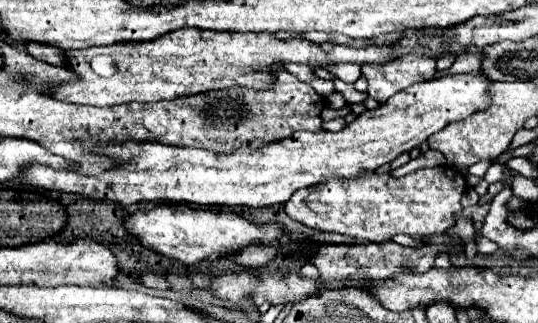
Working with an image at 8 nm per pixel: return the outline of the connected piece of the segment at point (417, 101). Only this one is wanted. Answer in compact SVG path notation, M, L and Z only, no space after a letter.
M447 74L437 80L419 82L391 96L375 110L359 114L339 132L295 132L289 138L275 140L259 150L217 154L199 148L127 140L123 144L99 148L101 156L115 160L113 168L101 176L83 176L29 162L17 178L23 186L81 194L91 200L117 202L121 206L139 202L187 202L201 206L267 208L273 204L285 204L299 188L323 184L331 176L355 178L363 172L377 170L403 152L411 152L449 122L463 120L473 112L487 108L487 102L491 100L487 92L489 84L491 82L483 74Z

